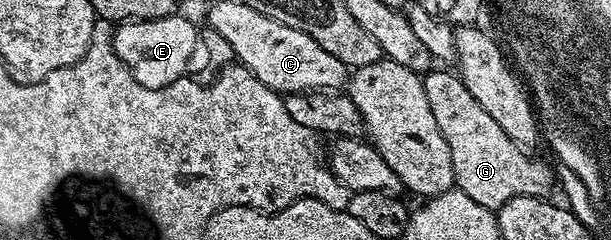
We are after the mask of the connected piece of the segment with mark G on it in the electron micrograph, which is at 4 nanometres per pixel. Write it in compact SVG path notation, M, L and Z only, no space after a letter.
M433 69L424 76L427 102L431 105L431 114L435 117L435 125L439 125L439 133L443 133L443 141L447 141L447 149L451 149L452 165L455 169L456 190L467 193L471 201L479 201L479 205L496 209L511 197L520 195L548 196L549 190L555 187L555 171L541 159L532 159L524 146L517 144L499 127L498 122L487 113L479 101L468 92L467 85L460 74L453 75L449 69Z

